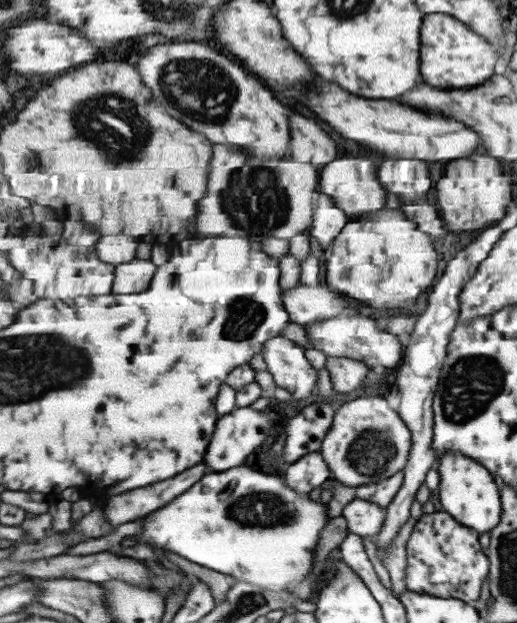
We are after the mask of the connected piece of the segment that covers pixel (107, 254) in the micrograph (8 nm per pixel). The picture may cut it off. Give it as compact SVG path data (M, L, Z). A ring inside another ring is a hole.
M101 235L95 244L99 259L114 266L133 261L139 245L140 241L125 235Z

